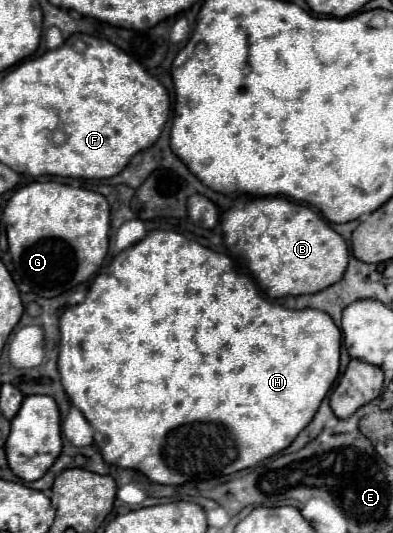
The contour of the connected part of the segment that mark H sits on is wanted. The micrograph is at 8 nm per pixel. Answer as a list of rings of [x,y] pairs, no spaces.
[[[150,231],[140,243],[118,253],[112,263],[96,275],[90,285],[86,299],[74,307],[68,307],[60,317],[60,355],[58,371],[62,377],[64,391],[68,393],[74,407],[82,411],[88,423],[94,427],[94,443],[98,445],[106,463],[138,469],[150,481],[160,485],[182,485],[192,479],[212,479],[216,475],[230,475],[260,463],[286,449],[296,435],[312,421],[322,399],[330,391],[340,367],[340,339],[342,333],[334,325],[328,313],[318,309],[292,311],[264,299],[258,293],[256,283],[246,275],[232,269],[232,261],[216,251],[202,247],[196,241],[186,239],[176,231]]]

